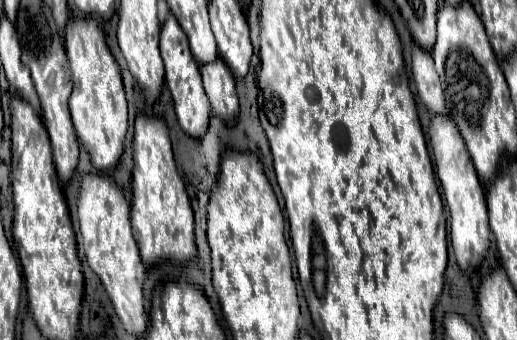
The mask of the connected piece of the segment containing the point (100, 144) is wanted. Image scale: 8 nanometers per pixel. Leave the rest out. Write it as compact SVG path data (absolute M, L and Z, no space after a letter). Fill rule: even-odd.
M69 20L65 30L65 48L73 74L73 94L69 98L69 110L77 138L81 146L91 154L97 170L115 168L123 154L123 140L127 134L127 100L119 64L107 48L105 34L99 24L79 24Z

